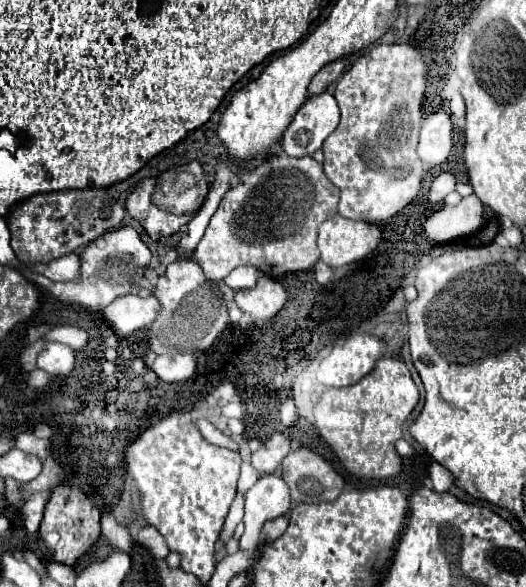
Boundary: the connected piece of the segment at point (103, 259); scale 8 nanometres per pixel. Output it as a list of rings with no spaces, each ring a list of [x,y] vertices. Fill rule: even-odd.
[[[121,227],[115,231],[107,231],[99,239],[91,241],[83,251],[81,251],[81,279],[79,281],[67,281],[67,283],[57,283],[51,281],[43,275],[31,273],[31,271],[20,272],[31,282],[43,287],[53,299],[67,303],[67,305],[81,305],[89,311],[101,311],[105,309],[111,301],[115,301],[121,295],[127,295],[137,289],[143,271],[151,259],[149,247],[139,239],[137,231],[131,227]]]

